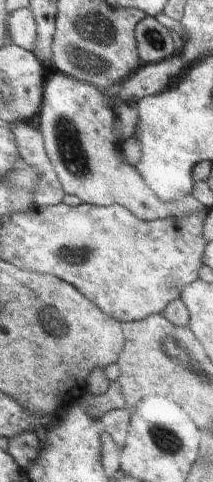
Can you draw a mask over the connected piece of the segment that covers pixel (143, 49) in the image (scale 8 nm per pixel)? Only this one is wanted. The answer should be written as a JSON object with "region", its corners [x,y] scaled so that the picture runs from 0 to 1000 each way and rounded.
{"region":[[[690,33],[634,54],[643,102],[671,133],[732,133],[812,118],[822,85],[779,56],[718,33]]]}

